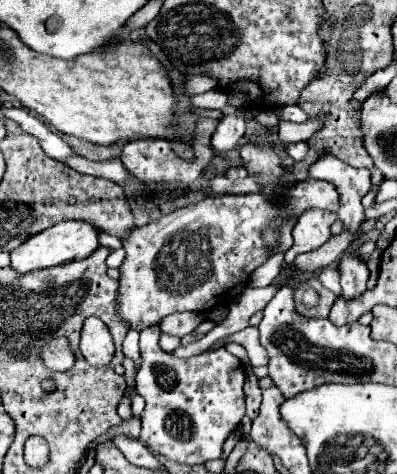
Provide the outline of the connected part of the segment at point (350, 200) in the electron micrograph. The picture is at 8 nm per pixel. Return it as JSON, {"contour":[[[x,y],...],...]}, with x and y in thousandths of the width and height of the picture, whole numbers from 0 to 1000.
{"contour":[[[811,327],[781,352],[781,373],[836,382],[846,390],[846,399],[856,399],[851,462],[861,466],[866,487],[882,487],[897,500],[907,500],[912,496],[907,479],[922,466],[917,437],[912,437],[907,420],[937,399],[932,361],[882,352],[836,327]]]}

